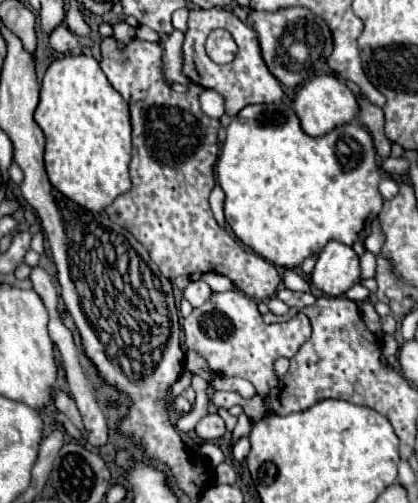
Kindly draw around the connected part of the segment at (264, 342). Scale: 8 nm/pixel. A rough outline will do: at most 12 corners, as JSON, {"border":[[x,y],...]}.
{"border":[[238,289],[214,293],[182,323],[186,347],[216,375],[260,395],[278,357],[310,337],[298,313],[266,325]]}

